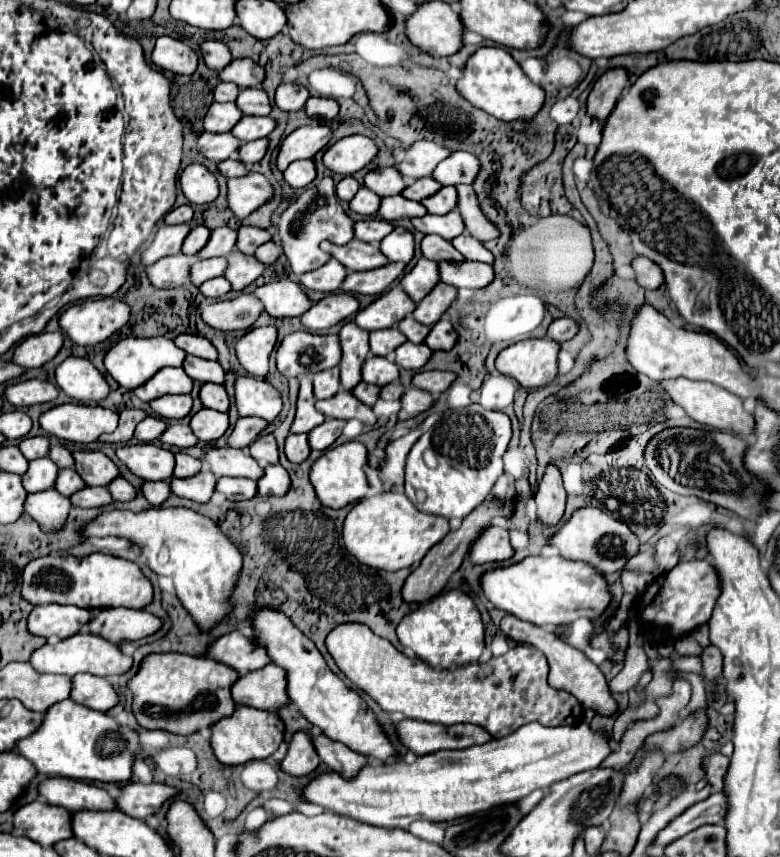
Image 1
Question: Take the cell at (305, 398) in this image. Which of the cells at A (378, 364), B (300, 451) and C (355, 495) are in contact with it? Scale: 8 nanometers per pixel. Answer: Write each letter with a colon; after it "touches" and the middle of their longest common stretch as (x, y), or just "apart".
A: apart
B: touches (299, 433)
C: apart

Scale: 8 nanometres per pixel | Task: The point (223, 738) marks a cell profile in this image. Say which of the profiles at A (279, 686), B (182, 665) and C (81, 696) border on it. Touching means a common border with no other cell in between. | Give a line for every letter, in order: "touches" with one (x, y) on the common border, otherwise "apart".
A: touches (257, 708)
B: touches (225, 716)
C: apart

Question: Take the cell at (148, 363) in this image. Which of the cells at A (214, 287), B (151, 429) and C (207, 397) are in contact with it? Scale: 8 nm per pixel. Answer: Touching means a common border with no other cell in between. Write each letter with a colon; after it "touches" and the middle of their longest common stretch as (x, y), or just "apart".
A: apart
B: apart
C: apart

